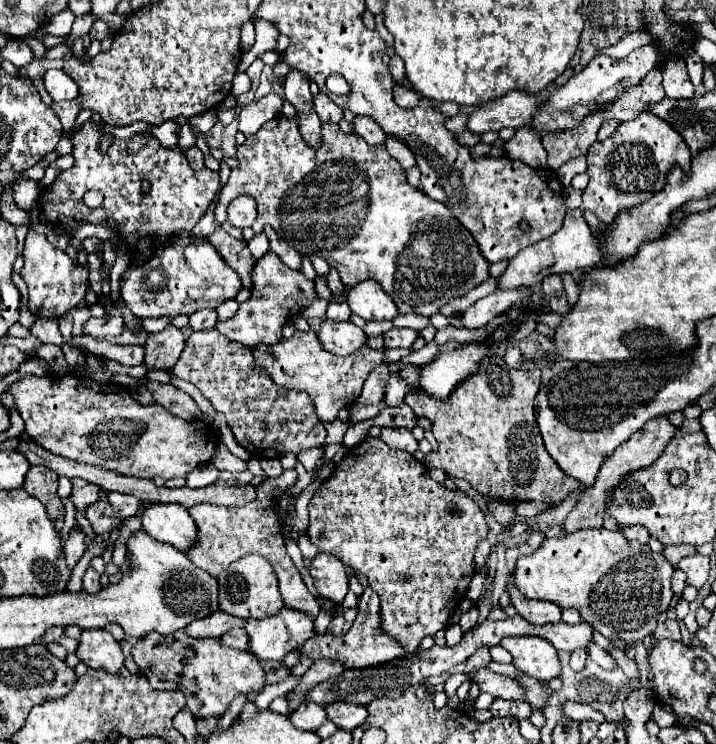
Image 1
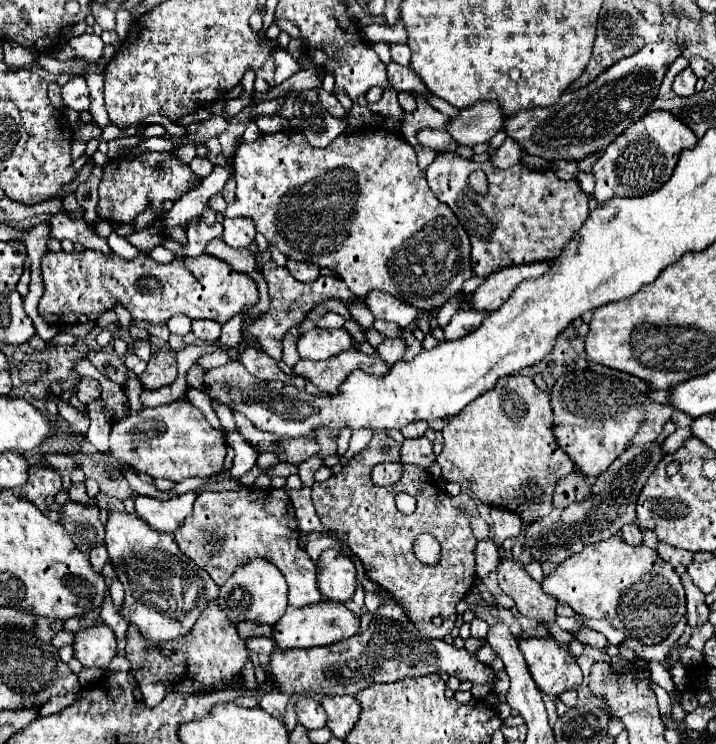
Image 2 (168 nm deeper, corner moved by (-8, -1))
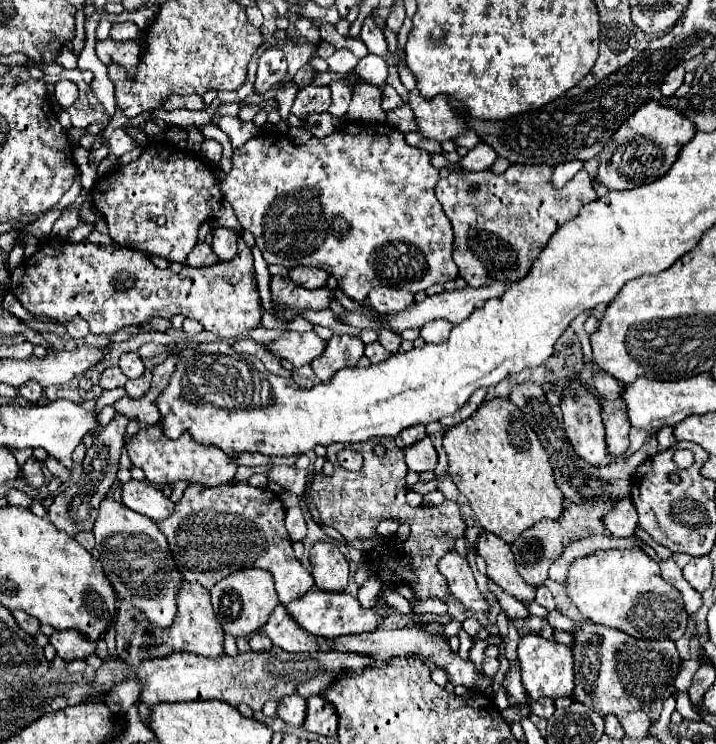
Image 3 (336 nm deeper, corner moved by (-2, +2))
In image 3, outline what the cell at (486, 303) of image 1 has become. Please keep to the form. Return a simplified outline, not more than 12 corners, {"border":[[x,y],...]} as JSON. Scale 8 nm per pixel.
{"border":[[431,321],[419,333],[425,343],[447,341],[453,325]]}

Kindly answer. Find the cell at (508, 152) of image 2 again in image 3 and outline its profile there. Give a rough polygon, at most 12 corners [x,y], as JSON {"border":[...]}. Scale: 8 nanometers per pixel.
{"border":[[483,143],[475,145],[461,161],[465,171],[485,171],[495,153]]}

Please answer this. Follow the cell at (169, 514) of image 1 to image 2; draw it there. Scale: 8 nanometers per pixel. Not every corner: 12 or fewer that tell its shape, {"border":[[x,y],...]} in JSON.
{"border":[[195,492],[171,500],[137,496],[153,530],[173,534],[193,512]]}

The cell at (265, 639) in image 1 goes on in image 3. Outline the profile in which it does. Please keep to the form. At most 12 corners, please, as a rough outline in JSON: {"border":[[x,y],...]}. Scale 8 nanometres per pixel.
{"border":[[311,587],[287,611],[309,633],[369,633],[383,613]]}

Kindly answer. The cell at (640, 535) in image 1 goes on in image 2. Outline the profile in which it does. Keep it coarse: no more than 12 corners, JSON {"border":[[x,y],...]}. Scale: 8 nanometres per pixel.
{"border":[[637,524],[621,528],[621,538],[633,546],[643,544]]}

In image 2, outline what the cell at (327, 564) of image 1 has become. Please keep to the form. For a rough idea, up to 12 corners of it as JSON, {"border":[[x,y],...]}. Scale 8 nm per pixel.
{"border":[[337,548],[317,560],[317,584],[327,600],[351,600],[353,562]]}

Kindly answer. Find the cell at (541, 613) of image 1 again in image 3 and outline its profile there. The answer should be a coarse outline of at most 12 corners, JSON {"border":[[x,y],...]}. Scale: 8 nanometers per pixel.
{"border":[[481,531],[475,553],[487,575],[519,601],[533,601],[535,589],[517,569],[509,543]]}

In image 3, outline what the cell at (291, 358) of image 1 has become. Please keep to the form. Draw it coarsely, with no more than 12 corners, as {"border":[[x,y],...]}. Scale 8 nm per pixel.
{"border":[[333,335],[311,367],[329,381],[343,367],[363,357],[363,341],[353,335]]}

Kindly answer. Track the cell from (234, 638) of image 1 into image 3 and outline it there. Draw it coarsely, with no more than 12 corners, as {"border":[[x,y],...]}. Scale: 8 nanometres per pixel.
{"border":[[253,633],[249,645],[253,651],[273,647],[263,633]]}

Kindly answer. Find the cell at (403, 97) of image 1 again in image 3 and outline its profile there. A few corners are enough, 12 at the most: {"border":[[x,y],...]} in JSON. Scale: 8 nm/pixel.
{"border":[[391,85],[383,87],[383,111],[395,109],[403,103]]}

